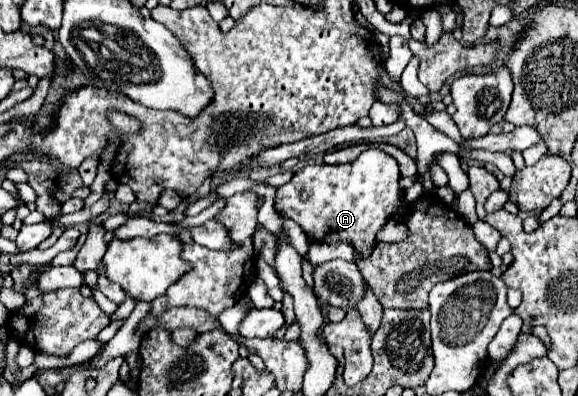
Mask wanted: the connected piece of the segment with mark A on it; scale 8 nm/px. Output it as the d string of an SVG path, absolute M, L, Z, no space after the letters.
M369 148L349 164L341 166L321 164L297 170L287 184L277 188L275 212L295 220L313 242L351 242L351 246L355 246L355 260L357 262L367 260L371 258L377 246L377 232L381 232L389 222L389 218L395 216L395 210L399 210L399 202L403 200L403 188L399 180L401 174L395 158L391 158L379 148Z

